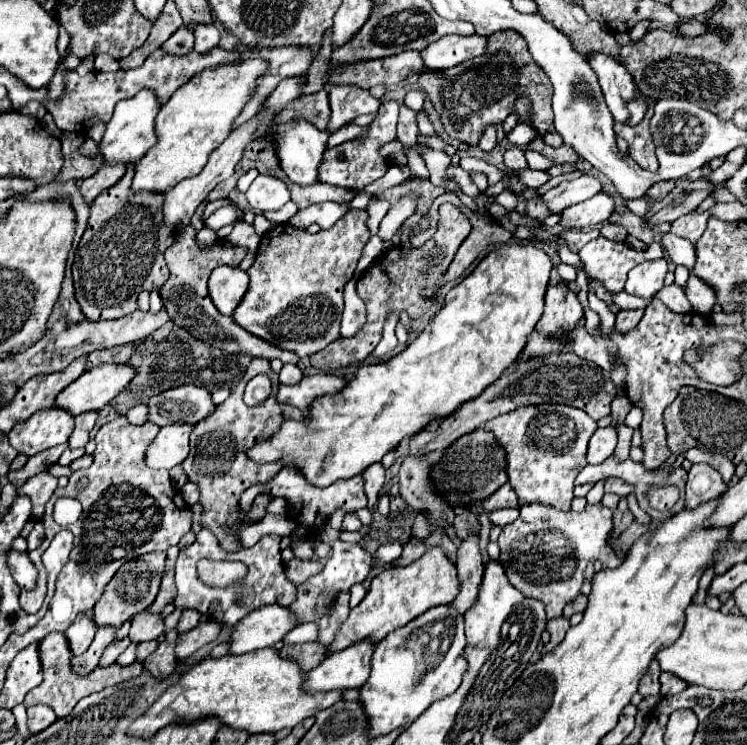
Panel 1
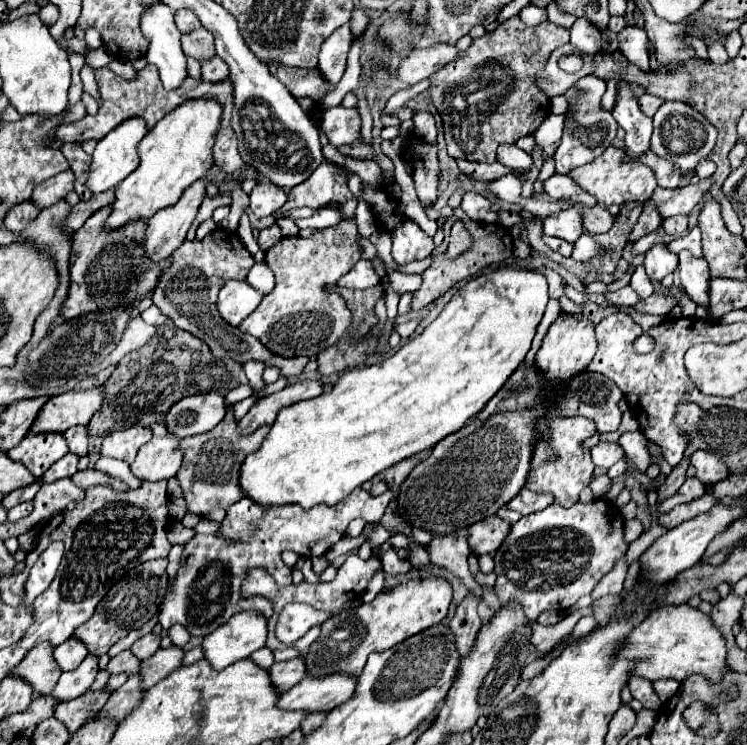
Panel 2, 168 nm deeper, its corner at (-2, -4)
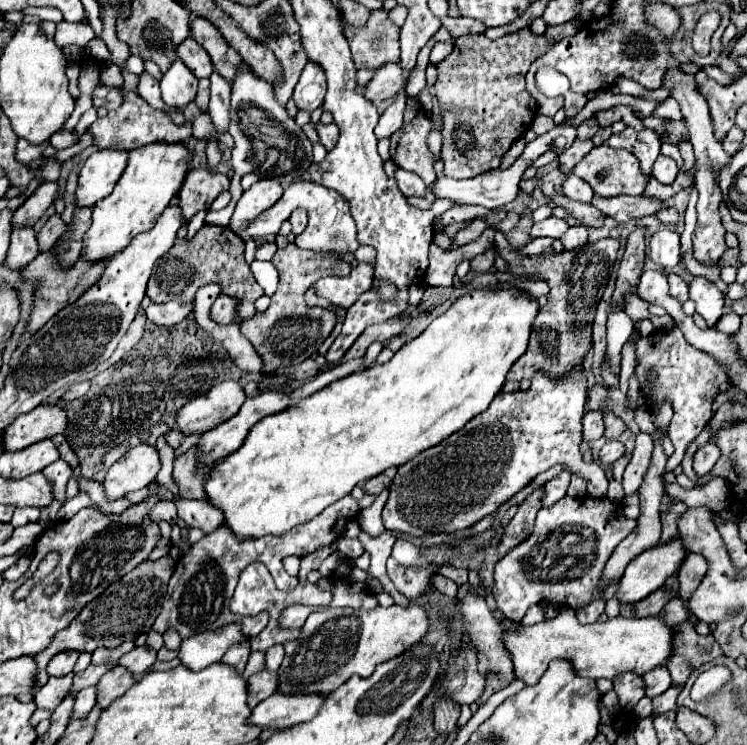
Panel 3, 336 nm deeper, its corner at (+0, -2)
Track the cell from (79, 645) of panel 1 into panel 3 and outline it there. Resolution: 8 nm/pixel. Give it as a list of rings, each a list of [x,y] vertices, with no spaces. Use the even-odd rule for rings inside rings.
[[[69,650],[69,652],[59,652],[59,654],[53,656],[53,660],[47,664],[47,674],[49,674],[49,676],[67,676],[67,674],[73,670],[77,658],[79,658],[79,652],[73,652],[73,650]]]

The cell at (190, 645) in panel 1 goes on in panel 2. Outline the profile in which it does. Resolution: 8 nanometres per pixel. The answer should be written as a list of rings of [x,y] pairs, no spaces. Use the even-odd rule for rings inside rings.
[[[171,646],[167,650],[159,648],[155,652],[155,656],[151,656],[147,662],[141,664],[141,676],[143,676],[143,688],[151,688],[155,686],[159,680],[167,678],[167,674],[171,674],[173,670],[183,666],[183,656],[185,650],[179,646]]]

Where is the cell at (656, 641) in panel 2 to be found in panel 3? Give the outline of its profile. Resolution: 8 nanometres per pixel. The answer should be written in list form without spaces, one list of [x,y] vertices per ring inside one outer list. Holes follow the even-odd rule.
[[[565,608],[561,616],[553,620],[539,622],[535,626],[519,626],[513,632],[503,630],[503,644],[511,654],[515,678],[523,680],[527,686],[537,684],[545,674],[551,660],[565,658],[573,664],[575,672],[583,678],[609,678],[613,680],[621,672],[635,672],[643,676],[655,666],[663,666],[671,656],[673,630],[657,616],[649,618],[611,618],[607,622],[579,624],[575,612]]]

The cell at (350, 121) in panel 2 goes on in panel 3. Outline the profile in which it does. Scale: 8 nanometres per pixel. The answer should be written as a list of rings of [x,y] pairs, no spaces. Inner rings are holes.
[[[331,122],[327,126],[323,124],[317,124],[317,134],[321,138],[321,144],[327,148],[327,152],[337,144],[337,138],[339,138],[339,128]]]

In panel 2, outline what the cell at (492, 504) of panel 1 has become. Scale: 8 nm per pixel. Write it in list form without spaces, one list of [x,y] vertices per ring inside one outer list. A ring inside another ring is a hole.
[[[523,488],[511,502],[507,502],[505,508],[521,512],[521,514],[531,514],[531,512],[539,512],[543,508],[547,508],[549,504],[553,504],[553,498],[549,494],[535,494],[527,488]]]

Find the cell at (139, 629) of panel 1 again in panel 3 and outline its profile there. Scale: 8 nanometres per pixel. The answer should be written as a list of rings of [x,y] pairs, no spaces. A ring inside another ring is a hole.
[[[141,646],[141,648],[133,648],[131,652],[127,652],[119,664],[125,666],[129,672],[133,674],[143,674],[147,668],[153,666],[153,662],[157,660],[157,652],[147,648],[147,646]]]

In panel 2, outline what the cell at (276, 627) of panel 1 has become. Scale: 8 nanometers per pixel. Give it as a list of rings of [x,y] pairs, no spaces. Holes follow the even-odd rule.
[[[249,610],[235,614],[225,626],[217,628],[203,640],[205,658],[215,670],[223,670],[229,664],[249,658],[255,650],[267,642],[267,618]]]

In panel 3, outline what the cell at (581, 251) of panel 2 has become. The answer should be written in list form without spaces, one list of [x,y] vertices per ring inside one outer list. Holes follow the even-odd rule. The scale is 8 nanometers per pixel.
[[[583,224],[569,226],[565,236],[561,236],[561,244],[563,244],[565,250],[573,250],[573,248],[585,246],[587,244],[587,228]]]

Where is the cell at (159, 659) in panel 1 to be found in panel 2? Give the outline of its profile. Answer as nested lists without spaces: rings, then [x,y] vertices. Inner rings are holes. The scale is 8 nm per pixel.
[[[139,672],[133,674],[133,676],[129,676],[129,680],[127,680],[119,690],[115,690],[115,692],[111,694],[109,702],[103,706],[105,714],[111,716],[111,718],[115,718],[117,722],[123,720],[123,718],[129,714],[129,710],[133,710],[133,706],[137,706],[139,700],[143,698],[141,694],[143,694],[145,690],[139,688],[139,682],[141,682]]]

